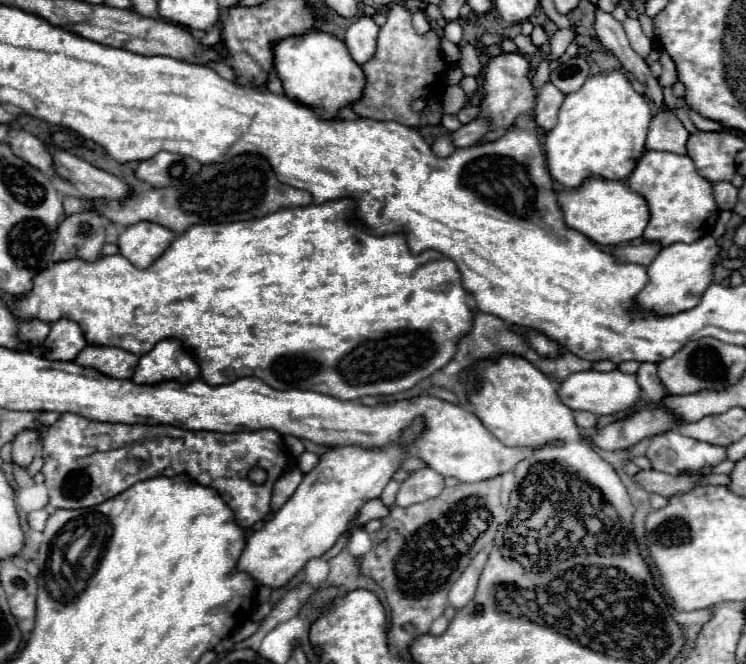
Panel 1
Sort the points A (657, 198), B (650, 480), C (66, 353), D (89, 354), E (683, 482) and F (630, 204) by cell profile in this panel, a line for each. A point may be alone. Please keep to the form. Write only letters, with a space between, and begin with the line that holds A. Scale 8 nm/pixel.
A
B E
C
D
F

